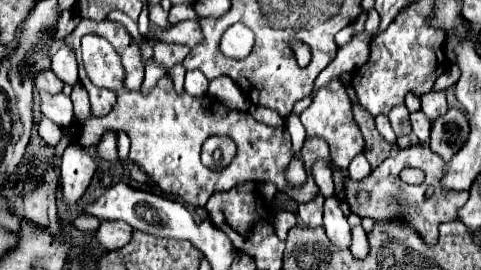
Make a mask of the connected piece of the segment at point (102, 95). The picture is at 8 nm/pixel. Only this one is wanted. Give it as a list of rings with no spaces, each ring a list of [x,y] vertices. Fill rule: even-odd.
[[[80,69],[80,83],[86,87],[88,95],[90,95],[90,103],[92,103],[92,111],[96,117],[104,117],[112,111],[112,107],[116,105],[116,95],[112,95],[106,89],[98,89],[90,83],[90,79],[86,77],[86,71]]]

